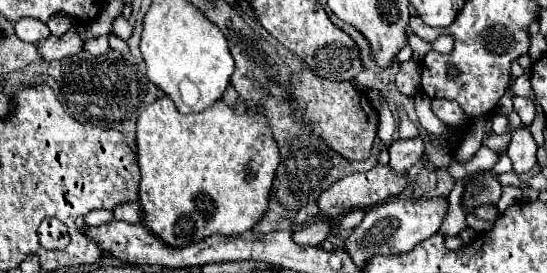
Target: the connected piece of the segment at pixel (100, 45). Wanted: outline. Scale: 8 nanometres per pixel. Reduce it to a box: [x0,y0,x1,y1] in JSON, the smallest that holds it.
[83,34,110,55]

